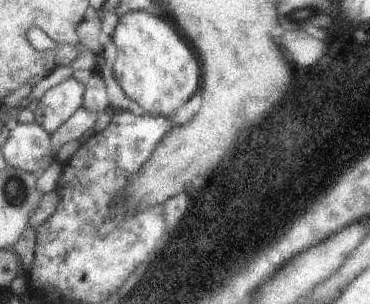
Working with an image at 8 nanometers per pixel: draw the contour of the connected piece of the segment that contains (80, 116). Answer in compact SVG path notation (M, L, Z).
M81 106L64 124L61 124L53 133L50 134L52 145L52 156L59 146L69 140L81 138L87 130L92 129L98 114L90 109Z

